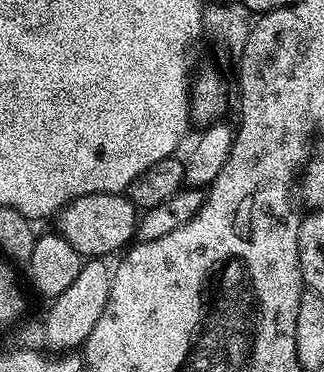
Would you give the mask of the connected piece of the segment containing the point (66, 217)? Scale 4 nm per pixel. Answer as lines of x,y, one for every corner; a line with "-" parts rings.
116,192
87,194
83,198
77,198
61,209
60,220
60,235
71,242
71,246
75,246
75,250
83,258
109,258
112,252
120,253
139,232
139,209
129,201
128,195

